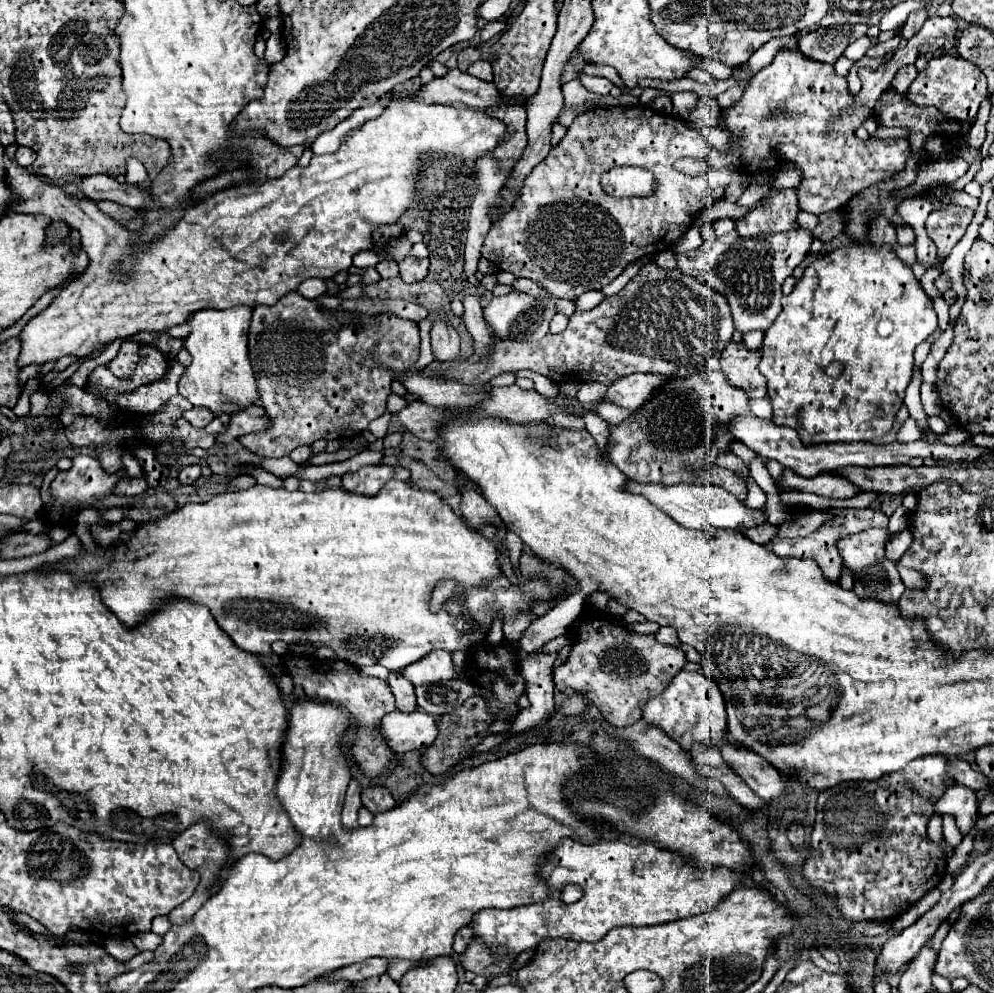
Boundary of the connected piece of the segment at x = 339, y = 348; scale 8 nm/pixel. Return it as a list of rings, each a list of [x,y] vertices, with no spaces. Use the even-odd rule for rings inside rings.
[[[298,290],[288,292],[272,306],[254,306],[254,316],[250,324],[250,362],[256,370],[258,396],[266,416],[270,420],[268,428],[256,434],[244,434],[238,438],[242,446],[258,456],[282,458],[302,444],[312,444],[320,438],[338,440],[354,438],[368,424],[386,412],[386,400],[390,396],[390,382],[394,380],[392,370],[412,368],[420,354],[420,334],[418,324],[398,318],[394,314],[360,314],[356,316],[356,326],[342,324],[338,318],[348,314],[344,310],[322,308],[316,300],[304,298]]]

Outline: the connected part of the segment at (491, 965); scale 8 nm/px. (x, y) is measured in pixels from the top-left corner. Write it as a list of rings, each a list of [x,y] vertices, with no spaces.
[[[472,940],[466,952],[462,954],[462,968],[482,976],[498,976],[506,972],[512,966],[512,962],[514,958],[504,958],[504,960],[494,958],[490,950],[484,950],[484,944],[480,940]]]

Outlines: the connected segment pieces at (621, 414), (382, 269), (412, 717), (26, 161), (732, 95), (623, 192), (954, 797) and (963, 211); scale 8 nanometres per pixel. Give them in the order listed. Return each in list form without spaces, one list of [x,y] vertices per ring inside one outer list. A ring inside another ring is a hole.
[[[598,402],[596,404],[596,412],[608,422],[608,424],[618,424],[622,422],[622,418],[626,418],[630,414],[630,410],[622,410],[620,406],[610,406],[610,402]]]
[[[382,260],[375,268],[382,279],[394,278],[399,275],[398,264],[394,260]]]
[[[396,710],[382,718],[382,734],[395,753],[426,750],[438,736],[438,722],[434,716],[418,710],[412,714]]]
[[[18,146],[18,150],[16,150],[16,162],[18,162],[20,166],[28,168],[28,166],[34,162],[34,158],[36,158],[36,154],[34,154],[30,148]]]
[[[730,88],[730,90],[726,90],[726,92],[722,92],[722,94],[718,96],[718,104],[720,104],[722,108],[732,106],[732,104],[736,102],[736,98],[742,96],[742,92],[744,92],[744,88]]]
[[[614,168],[602,178],[602,186],[614,196],[649,196],[656,189],[656,179],[642,168]]]
[[[952,786],[944,792],[942,798],[938,798],[934,806],[934,814],[944,816],[950,814],[956,820],[956,826],[962,834],[968,834],[978,820],[978,804],[976,804],[976,792],[966,786]]]
[[[950,203],[942,210],[934,210],[928,216],[926,232],[928,232],[928,238],[938,248],[938,262],[948,258],[950,250],[960,242],[966,228],[972,224],[974,215],[974,210]]]

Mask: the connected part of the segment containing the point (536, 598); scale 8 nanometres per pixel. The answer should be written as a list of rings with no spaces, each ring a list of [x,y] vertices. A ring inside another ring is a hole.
[[[390,480],[386,482],[386,486],[374,494],[374,496],[364,496],[364,494],[354,494],[348,492],[344,488],[326,488],[322,492],[302,492],[302,490],[286,490],[282,488],[270,488],[270,486],[252,486],[248,490],[238,490],[238,492],[230,492],[230,494],[218,494],[212,500],[204,502],[204,504],[186,504],[178,510],[174,510],[174,514],[166,516],[166,518],[158,518],[158,522],[146,522],[142,526],[136,528],[134,534],[126,534],[124,536],[124,544],[116,546],[116,560],[104,560],[104,558],[96,558],[92,554],[82,552],[78,558],[70,558],[66,560],[66,568],[70,572],[74,572],[78,576],[78,580],[96,580],[98,584],[102,584],[102,598],[106,602],[106,606],[126,624],[126,626],[136,626],[138,620],[144,620],[146,612],[152,612],[160,606],[160,602],[168,596],[180,596],[186,600],[194,600],[198,604],[204,604],[210,608],[214,620],[218,622],[218,626],[234,640],[234,644],[246,652],[254,652],[254,654],[270,654],[270,644],[276,640],[284,640],[288,644],[312,644],[312,646],[326,646],[332,648],[336,652],[336,658],[346,660],[352,666],[372,666],[372,664],[382,664],[392,672],[400,672],[406,666],[422,660],[424,656],[428,656],[432,650],[446,650],[446,652],[456,652],[462,650],[466,652],[470,646],[480,644],[488,632],[492,622],[496,620],[496,616],[500,616],[504,622],[514,620],[514,640],[520,640],[520,636],[528,630],[530,622],[534,620],[534,614],[530,610],[530,606],[534,602],[550,602],[554,598],[562,598],[564,596],[564,588],[562,586],[552,586],[550,582],[546,582],[546,578],[538,578],[538,576],[524,576],[520,578],[518,584],[512,584],[512,580],[506,576],[506,572],[500,568],[498,558],[504,556],[508,558],[508,548],[504,542],[498,542],[496,538],[484,538],[482,532],[474,530],[464,518],[460,518],[436,492],[430,490],[420,490],[420,488],[412,488],[410,482],[402,482],[402,480]],[[444,580],[452,580],[456,582],[454,594],[452,598],[458,600],[458,604],[462,606],[460,616],[452,616],[444,604],[438,612],[430,612],[430,604],[432,604],[432,590],[436,588],[438,582]]]

